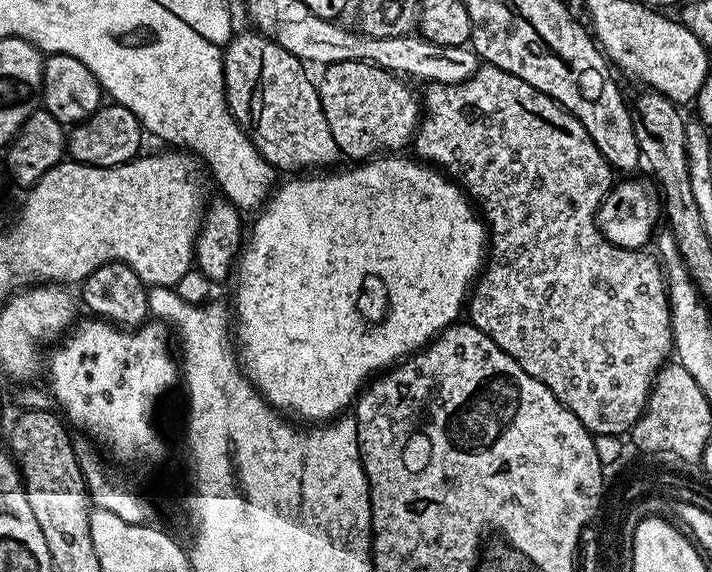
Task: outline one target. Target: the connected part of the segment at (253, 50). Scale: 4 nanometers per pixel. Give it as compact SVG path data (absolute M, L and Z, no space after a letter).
M255 30L233 35L223 49L224 57L224 97L228 100L228 110L232 117L240 123L241 130L252 140L252 144L262 154L266 163L273 169L280 168L284 174L300 174L312 170L315 164L332 166L336 159L341 159L340 147L334 142L334 134L330 134L330 126L326 122L324 107L320 101L319 87L304 73L305 61L300 60L290 50L282 50L273 40L260 35Z

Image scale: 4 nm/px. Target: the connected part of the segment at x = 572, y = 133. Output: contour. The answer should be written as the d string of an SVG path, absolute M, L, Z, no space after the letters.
M493 64L477 67L476 73L466 78L461 84L429 83L422 92L422 115L420 127L414 137L415 155L421 161L427 162L440 169L451 179L459 182L466 189L469 200L478 206L486 225L486 263L471 289L466 301L466 316L471 324L482 334L486 334L502 351L510 354L538 382L542 382L572 411L574 418L586 426L586 430L596 436L623 437L631 433L638 418L648 407L648 396L652 393L652 383L656 373L664 367L673 353L672 323L669 316L668 291L664 284L664 272L659 261L647 251L616 247L598 230L596 212L614 186L614 170L608 159L601 154L598 146L590 138L588 131L567 112L559 102L550 99L546 94L534 90L522 78L514 78Z

